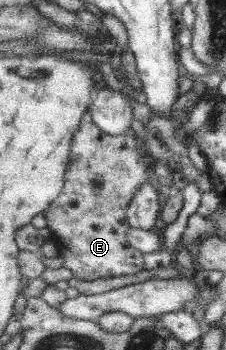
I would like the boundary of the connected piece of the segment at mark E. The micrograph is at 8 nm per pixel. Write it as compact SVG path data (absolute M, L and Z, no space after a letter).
M90 109L84 113L79 129L71 142L71 161L66 172L66 184L59 197L43 212L47 227L56 235L55 241L65 258L64 266L84 283L99 277L133 275L146 269L146 254L127 241L130 231L128 209L140 187L149 180L147 156L133 133L111 135L105 133L92 117Z

